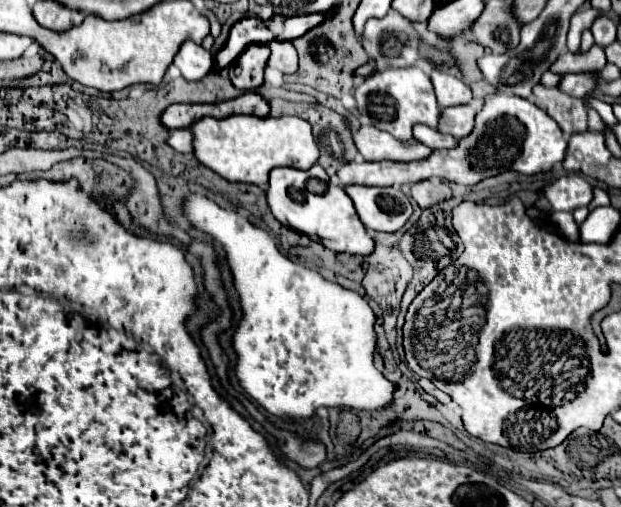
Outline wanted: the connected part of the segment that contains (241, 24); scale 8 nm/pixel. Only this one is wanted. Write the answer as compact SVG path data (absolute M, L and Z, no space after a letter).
M243 18L233 26L225 48L215 56L215 68L229 66L249 44L267 44L271 40L275 40L275 36L267 20Z

